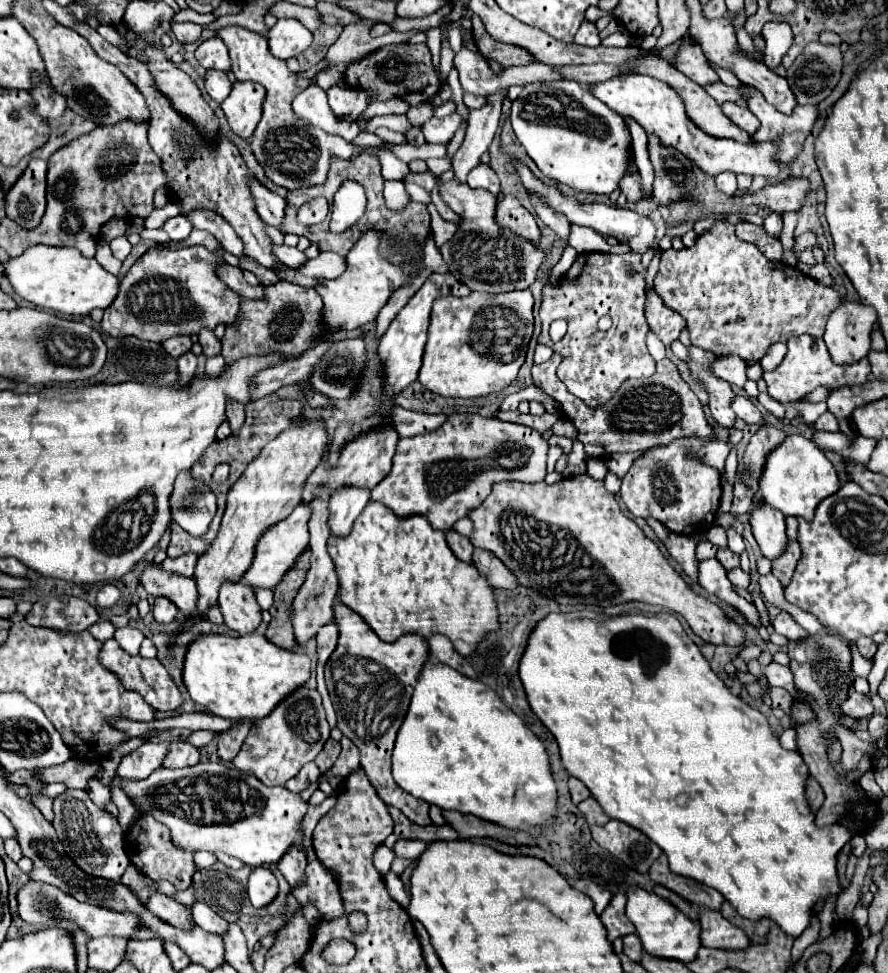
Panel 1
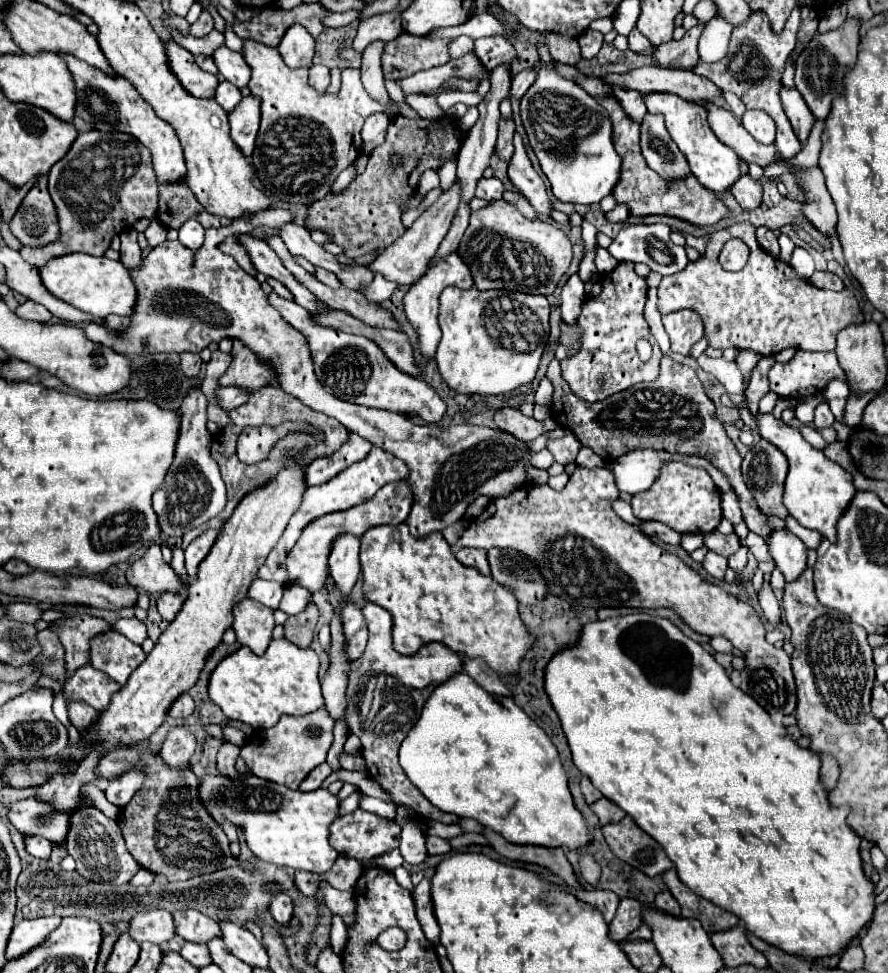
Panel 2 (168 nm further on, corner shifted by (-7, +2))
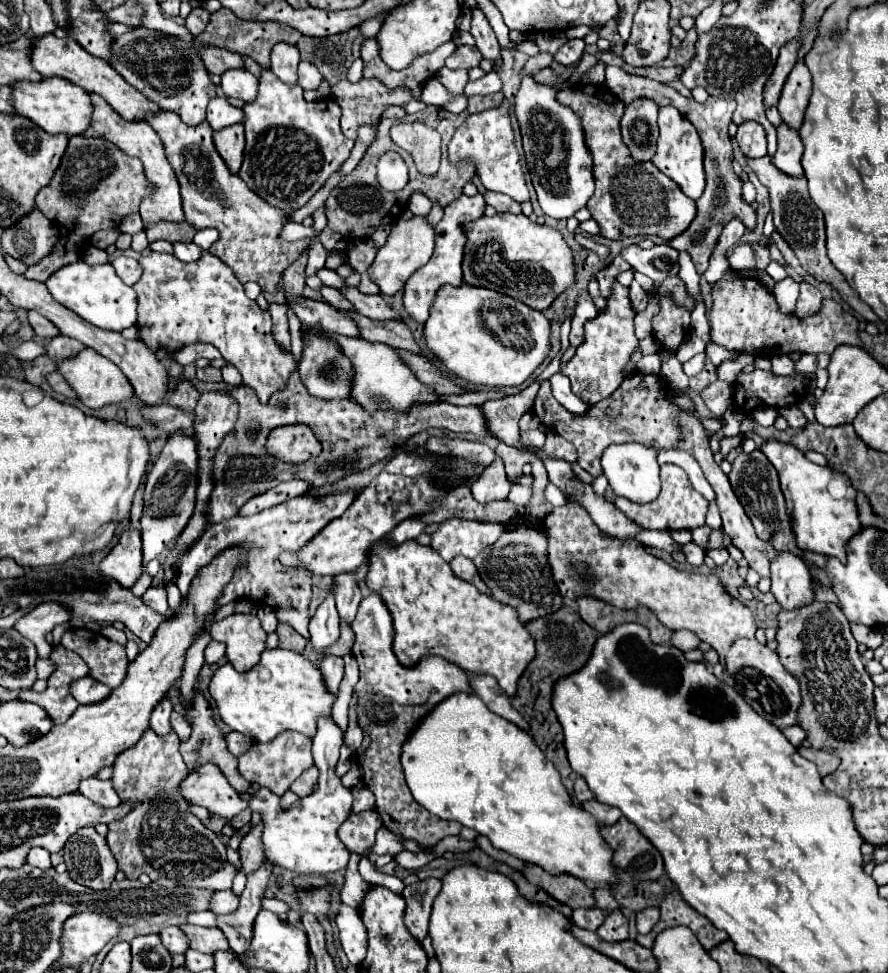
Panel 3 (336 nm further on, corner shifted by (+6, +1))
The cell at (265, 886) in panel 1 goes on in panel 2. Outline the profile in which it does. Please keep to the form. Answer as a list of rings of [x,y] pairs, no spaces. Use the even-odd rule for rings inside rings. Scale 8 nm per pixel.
[[[273,893],[271,895],[271,915],[281,927],[289,927],[293,917],[293,903],[285,893]]]

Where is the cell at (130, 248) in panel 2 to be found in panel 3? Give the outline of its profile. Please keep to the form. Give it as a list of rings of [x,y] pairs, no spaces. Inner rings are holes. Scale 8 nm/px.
[[[120,254],[120,256],[116,256],[116,258],[112,260],[112,266],[114,266],[116,274],[122,278],[122,282],[126,282],[128,286],[134,286],[134,282],[140,280],[142,268],[140,268],[138,260]]]

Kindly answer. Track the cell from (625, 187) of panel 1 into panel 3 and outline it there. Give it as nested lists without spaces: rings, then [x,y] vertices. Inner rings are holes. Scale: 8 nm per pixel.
[[[574,84],[558,90],[558,102],[570,106],[580,118],[586,134],[588,148],[594,158],[596,192],[588,200],[592,218],[600,224],[600,234],[612,240],[636,234],[652,234],[660,238],[674,238],[682,234],[696,218],[696,202],[686,198],[676,182],[660,172],[652,162],[634,162],[630,150],[620,136],[620,118],[624,114],[624,102],[616,98],[606,86],[598,84]]]

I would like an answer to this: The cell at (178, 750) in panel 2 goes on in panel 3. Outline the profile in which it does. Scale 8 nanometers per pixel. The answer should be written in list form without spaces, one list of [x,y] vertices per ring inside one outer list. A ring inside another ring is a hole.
[[[164,700],[164,702],[160,702],[160,706],[154,708],[152,718],[150,718],[150,728],[152,728],[158,736],[166,736],[166,734],[172,732],[172,726],[170,726],[170,712],[172,712],[170,700]]]

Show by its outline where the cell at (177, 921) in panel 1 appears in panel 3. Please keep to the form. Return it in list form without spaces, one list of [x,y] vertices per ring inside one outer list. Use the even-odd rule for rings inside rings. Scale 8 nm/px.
[[[182,924],[180,930],[184,930],[184,934],[190,940],[190,948],[204,952],[204,954],[214,954],[216,950],[228,950],[228,940],[224,938],[220,928],[202,928],[202,926],[194,926],[194,924]]]

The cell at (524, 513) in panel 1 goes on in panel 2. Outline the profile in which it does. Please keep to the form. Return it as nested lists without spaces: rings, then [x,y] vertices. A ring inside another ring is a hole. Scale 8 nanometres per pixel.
[[[577,467],[565,485],[563,491],[555,491],[549,485],[525,485],[513,491],[509,497],[493,499],[483,515],[467,525],[463,535],[451,545],[451,553],[457,553],[463,547],[475,547],[489,551],[491,547],[499,549],[517,549],[527,557],[533,557],[541,573],[545,573],[549,581],[549,589],[557,597],[565,597],[565,601],[573,601],[573,605],[585,607],[639,607],[639,609],[673,609],[679,613],[681,621],[689,625],[693,631],[703,635],[721,635],[737,647],[745,657],[745,669],[741,671],[741,689],[751,695],[771,717],[775,723],[781,723],[781,717],[791,715],[797,707],[797,685],[791,671],[791,657],[777,649],[775,645],[765,641],[765,627],[757,615],[757,611],[727,593],[723,587],[705,581],[697,571],[685,565],[677,555],[657,547],[651,539],[647,539],[635,525],[625,523],[611,509],[613,501],[619,497],[619,489],[615,485],[613,473],[609,469],[585,469]]]

